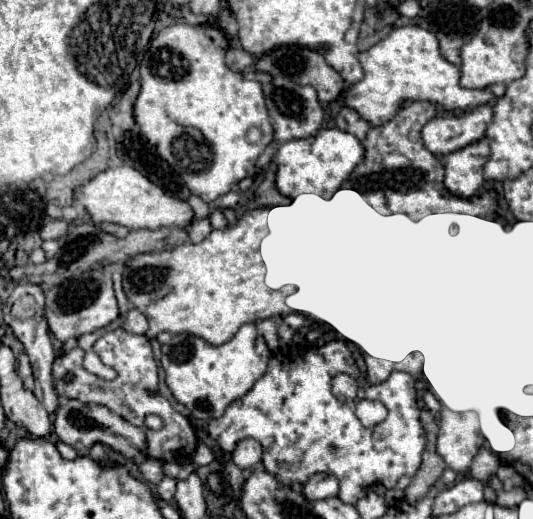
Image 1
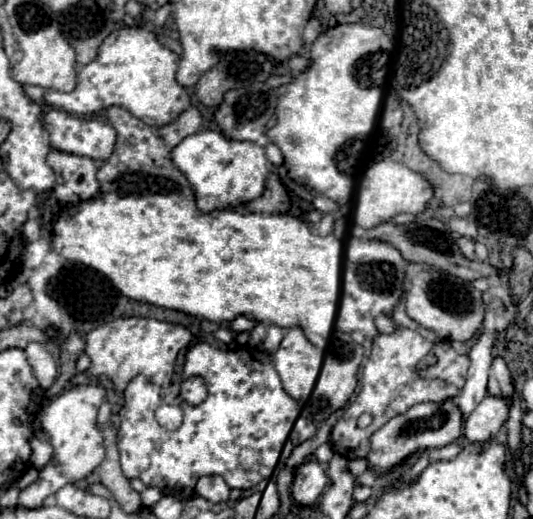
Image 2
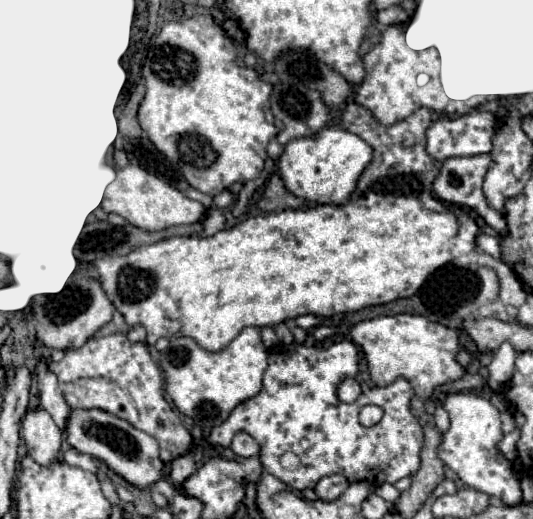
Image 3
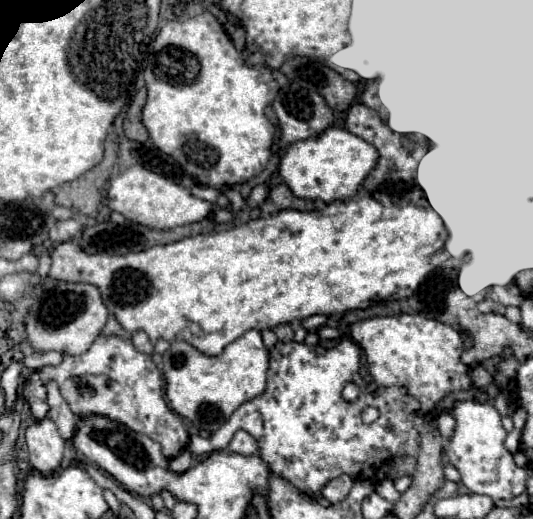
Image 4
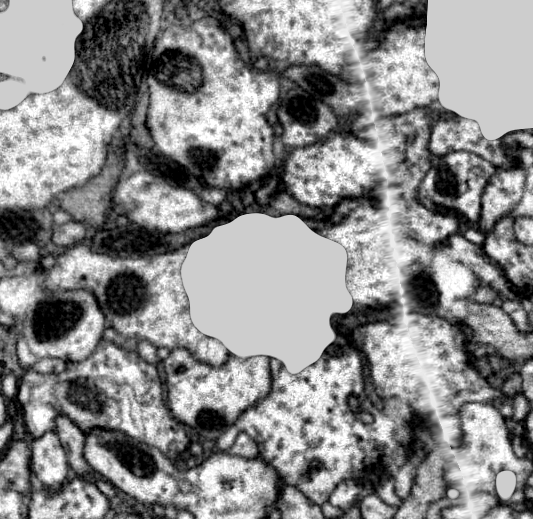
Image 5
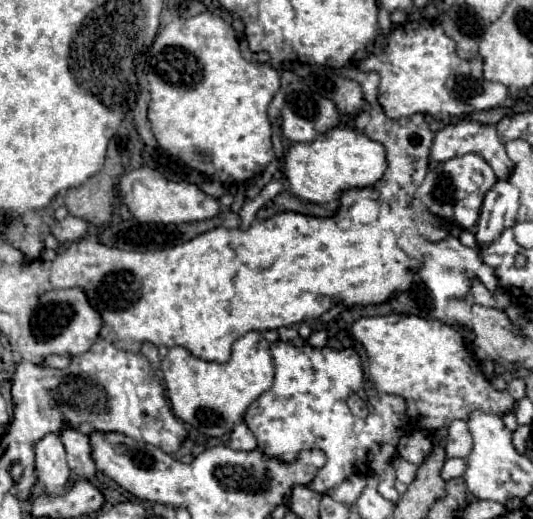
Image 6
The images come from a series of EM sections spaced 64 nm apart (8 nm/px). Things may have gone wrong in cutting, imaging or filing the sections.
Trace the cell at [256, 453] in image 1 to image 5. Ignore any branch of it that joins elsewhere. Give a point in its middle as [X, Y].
[245, 447]

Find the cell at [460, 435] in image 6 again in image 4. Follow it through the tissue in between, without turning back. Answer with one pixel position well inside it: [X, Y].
[446, 423]

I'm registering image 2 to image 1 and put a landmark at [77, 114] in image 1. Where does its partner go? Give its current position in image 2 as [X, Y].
[441, 110]

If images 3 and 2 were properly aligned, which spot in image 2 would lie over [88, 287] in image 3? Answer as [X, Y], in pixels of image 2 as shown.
[433, 284]

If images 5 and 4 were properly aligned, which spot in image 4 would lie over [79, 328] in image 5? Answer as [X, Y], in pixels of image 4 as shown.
[78, 323]

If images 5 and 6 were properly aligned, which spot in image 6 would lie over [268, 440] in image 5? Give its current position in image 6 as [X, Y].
[267, 435]

